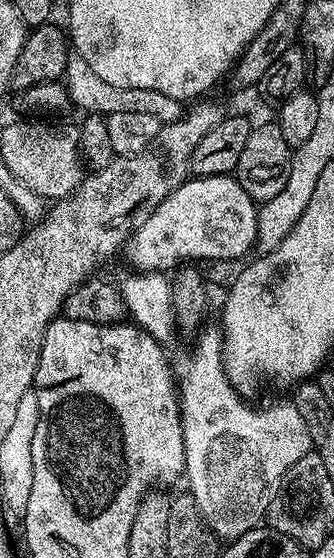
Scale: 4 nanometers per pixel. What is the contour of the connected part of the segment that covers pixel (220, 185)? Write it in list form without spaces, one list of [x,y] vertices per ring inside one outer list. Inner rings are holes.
[[[198,175],[184,180],[166,201],[162,201],[136,226],[126,244],[129,268],[137,271],[171,272],[189,261],[211,261],[214,259],[245,258],[244,254],[256,246],[258,233],[258,204],[242,189],[242,185],[232,175]]]

